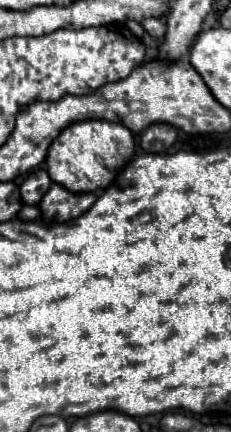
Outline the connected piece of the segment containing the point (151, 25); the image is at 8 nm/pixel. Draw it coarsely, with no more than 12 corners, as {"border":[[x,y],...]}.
{"border":[[165,17],[143,19],[143,29],[161,39],[165,35]]}

